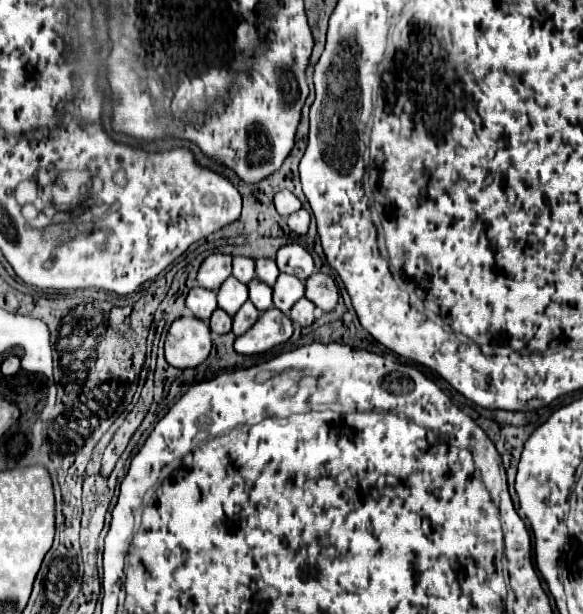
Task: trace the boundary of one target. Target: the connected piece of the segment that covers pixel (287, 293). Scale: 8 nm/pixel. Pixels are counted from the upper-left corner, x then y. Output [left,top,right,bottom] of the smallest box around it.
[274,273,304,315]

